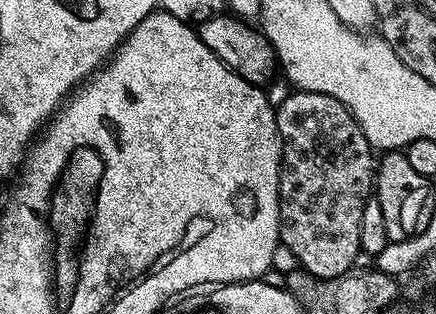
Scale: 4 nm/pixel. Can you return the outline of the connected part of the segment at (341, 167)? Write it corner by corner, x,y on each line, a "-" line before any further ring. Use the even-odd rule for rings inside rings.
313,91
291,94
275,110
282,139
280,243
302,263
304,271
326,280
350,271
360,255
363,210
375,184
375,154
354,116
336,98

